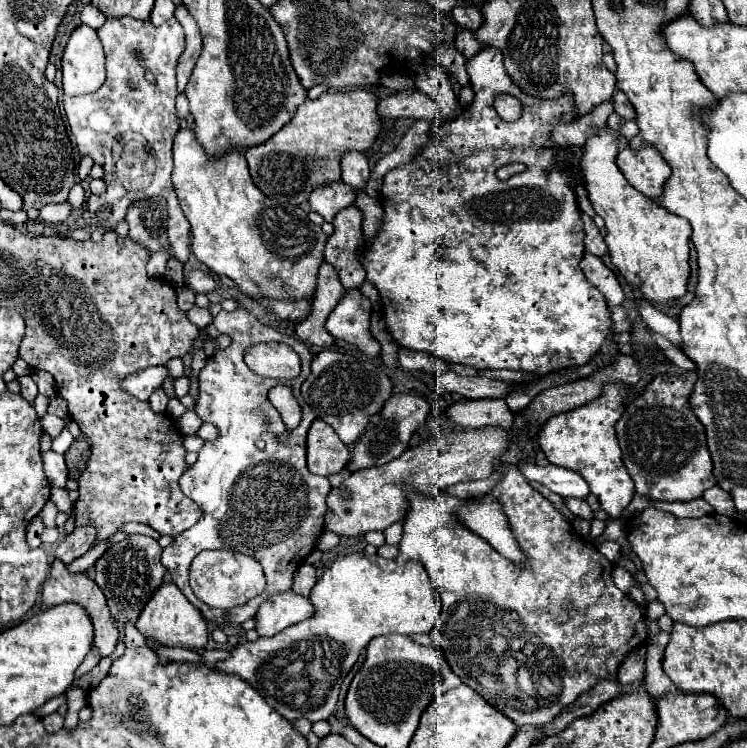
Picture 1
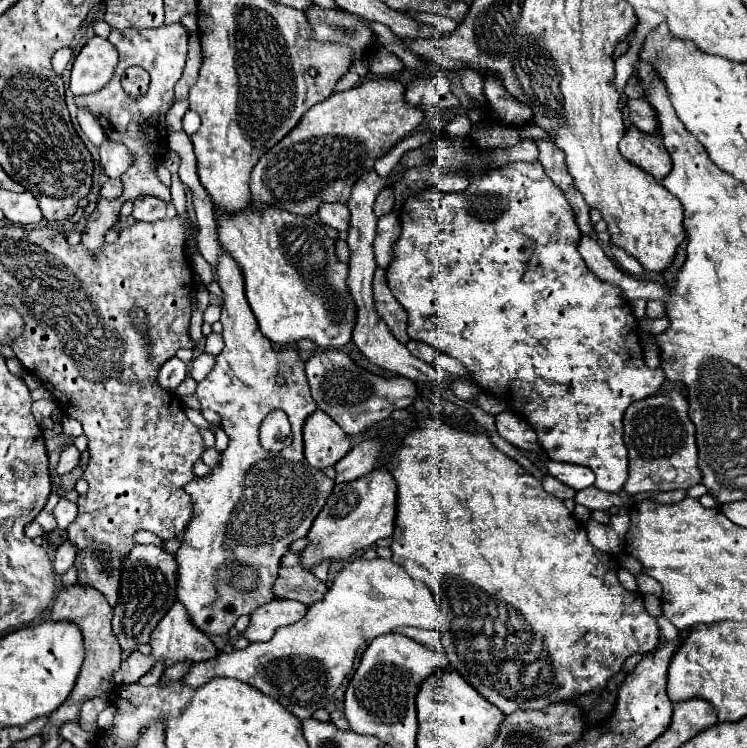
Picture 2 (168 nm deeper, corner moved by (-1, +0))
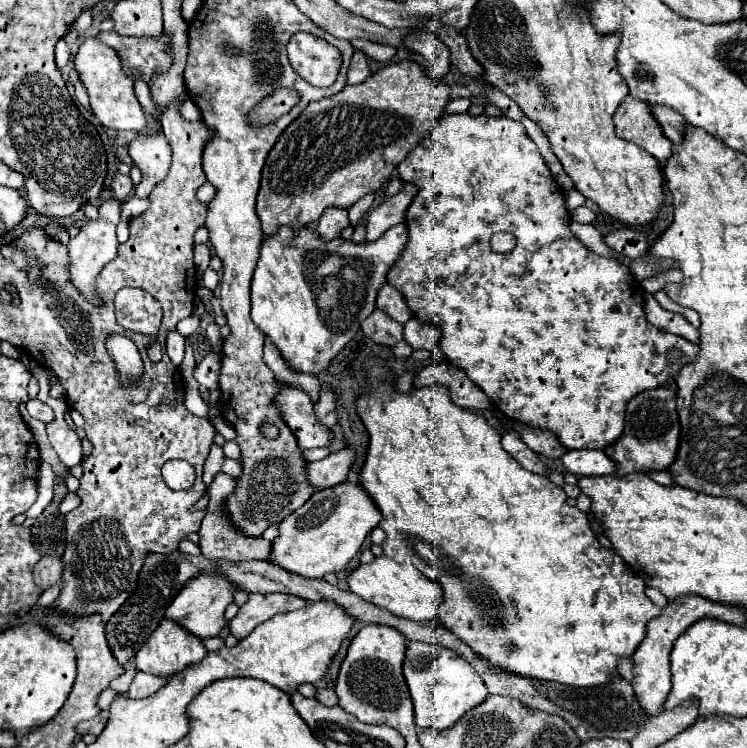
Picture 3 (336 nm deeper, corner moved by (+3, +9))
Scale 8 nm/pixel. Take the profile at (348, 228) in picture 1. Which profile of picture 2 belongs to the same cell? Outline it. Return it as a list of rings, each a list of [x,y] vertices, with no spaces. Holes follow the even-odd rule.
[[[387,186],[387,188],[383,188],[381,192],[379,192],[379,196],[377,196],[377,200],[375,200],[375,214],[377,216],[385,216],[385,214],[389,214],[391,210],[393,210],[393,206],[395,206],[395,198],[393,198],[393,190]]]

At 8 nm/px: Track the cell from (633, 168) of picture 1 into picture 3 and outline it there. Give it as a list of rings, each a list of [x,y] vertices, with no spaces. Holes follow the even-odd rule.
[[[625,97],[613,115],[617,137],[635,143],[653,155],[659,163],[665,163],[673,153],[673,143],[663,135],[659,123],[649,111],[649,103]]]

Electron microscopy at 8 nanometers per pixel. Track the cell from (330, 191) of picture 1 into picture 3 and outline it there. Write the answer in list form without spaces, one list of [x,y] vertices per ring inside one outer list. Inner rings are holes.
[[[329,207],[321,219],[319,219],[319,225],[317,225],[317,231],[319,235],[329,241],[329,239],[335,239],[339,237],[339,231],[345,229],[349,225],[349,219],[347,219],[347,211],[345,209],[337,209],[337,207]]]

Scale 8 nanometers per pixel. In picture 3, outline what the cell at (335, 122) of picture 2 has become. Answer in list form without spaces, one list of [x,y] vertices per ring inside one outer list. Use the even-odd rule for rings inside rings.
[[[401,61],[371,73],[359,85],[345,85],[341,93],[309,105],[309,109],[305,109],[305,113],[301,113],[285,133],[281,133],[263,165],[261,189],[257,195],[257,215],[261,219],[263,233],[273,235],[279,225],[291,225],[293,229],[309,225],[311,221],[317,221],[327,207],[349,209],[369,191],[381,189],[413,145],[433,131],[443,105],[449,101],[449,93],[451,87],[447,83],[429,79],[415,61]]]

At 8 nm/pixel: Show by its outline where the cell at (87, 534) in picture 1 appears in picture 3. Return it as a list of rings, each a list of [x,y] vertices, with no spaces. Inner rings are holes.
[[[45,555],[33,569],[33,575],[35,575],[35,583],[41,587],[41,589],[47,589],[49,585],[53,585],[55,581],[61,579],[63,575],[63,559],[61,557],[55,557],[55,555]]]

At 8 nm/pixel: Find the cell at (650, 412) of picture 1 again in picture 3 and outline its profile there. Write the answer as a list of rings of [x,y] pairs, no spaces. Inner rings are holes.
[[[669,387],[649,389],[633,397],[627,405],[625,413],[625,431],[623,435],[605,449],[605,455],[609,455],[617,463],[615,477],[625,477],[633,471],[665,471],[673,463],[673,457],[677,457],[677,445],[679,445],[679,415],[677,415],[677,395]]]

